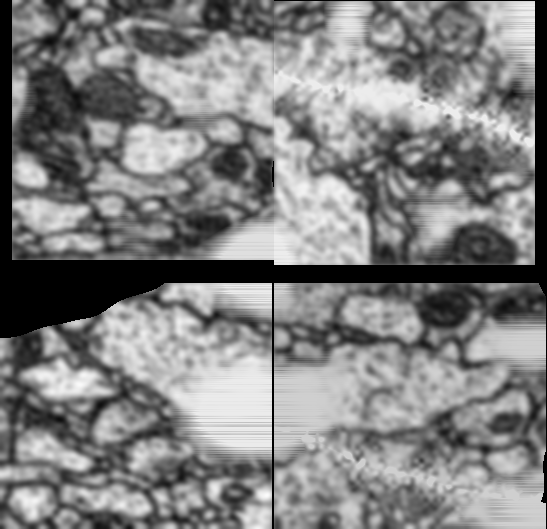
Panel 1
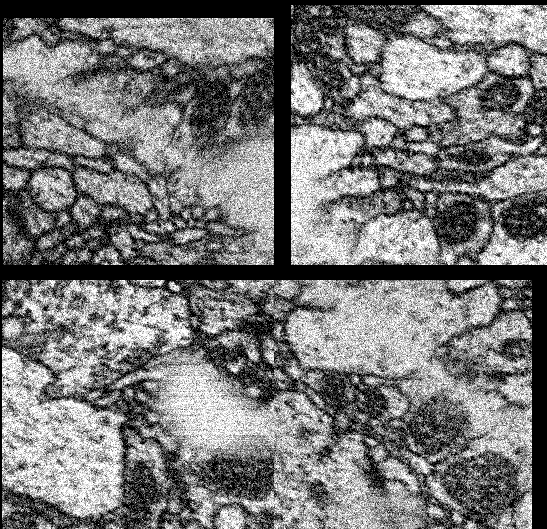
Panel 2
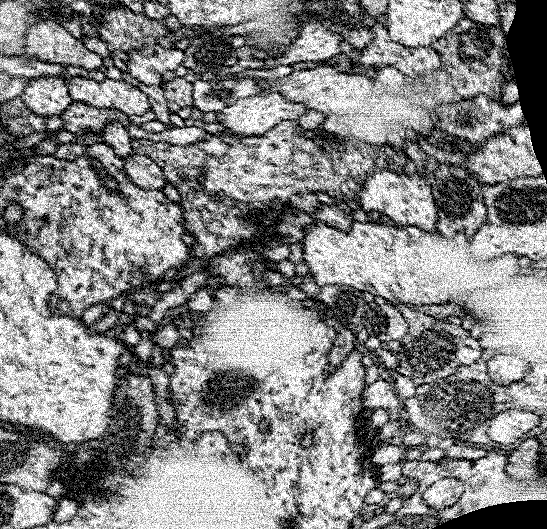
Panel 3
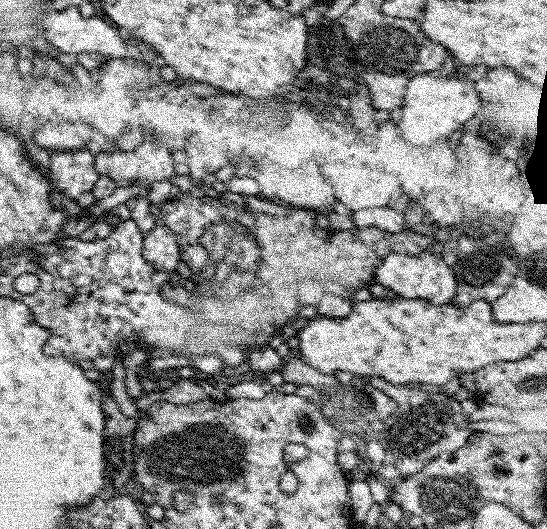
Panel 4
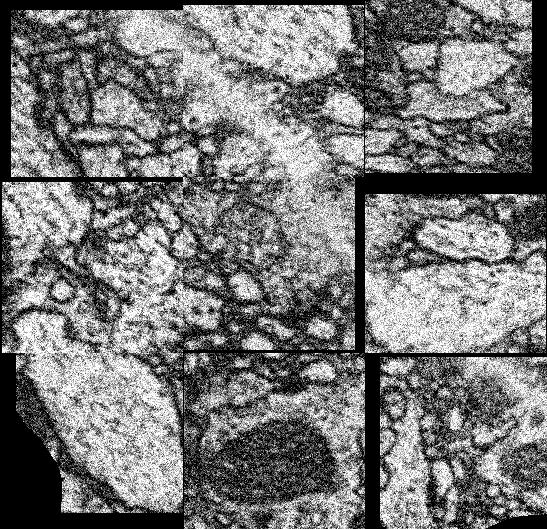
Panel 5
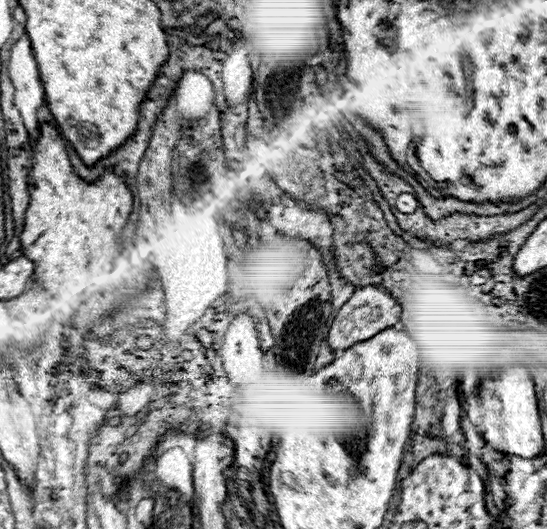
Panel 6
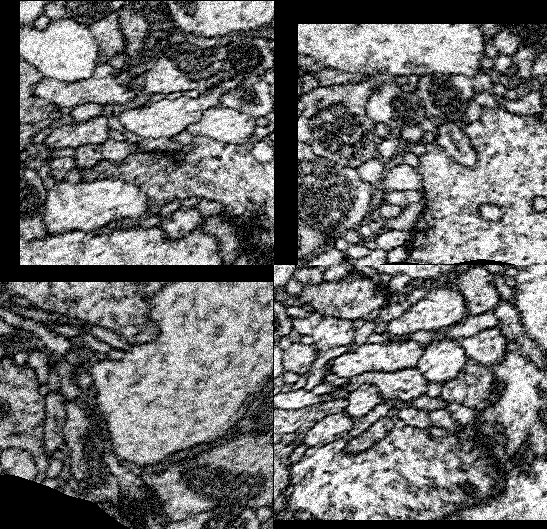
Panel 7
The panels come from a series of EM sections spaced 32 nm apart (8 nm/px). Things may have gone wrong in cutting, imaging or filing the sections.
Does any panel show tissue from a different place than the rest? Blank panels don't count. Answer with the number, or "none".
6

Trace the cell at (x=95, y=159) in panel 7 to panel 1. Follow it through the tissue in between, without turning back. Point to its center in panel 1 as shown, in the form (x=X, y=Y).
(x=117, y=240)

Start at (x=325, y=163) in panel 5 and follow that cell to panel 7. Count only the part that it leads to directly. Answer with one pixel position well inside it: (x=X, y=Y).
(x=226, y=126)

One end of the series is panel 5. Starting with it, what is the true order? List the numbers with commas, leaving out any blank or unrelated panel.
5, 4, 1, 2, 3, 7

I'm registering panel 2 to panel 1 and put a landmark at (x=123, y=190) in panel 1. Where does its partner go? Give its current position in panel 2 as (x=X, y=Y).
(x=389, y=114)

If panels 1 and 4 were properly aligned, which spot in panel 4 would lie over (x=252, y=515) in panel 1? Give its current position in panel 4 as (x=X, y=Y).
(x=271, y=178)

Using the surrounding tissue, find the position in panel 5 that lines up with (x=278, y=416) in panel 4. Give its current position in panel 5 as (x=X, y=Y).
(x=354, y=398)

